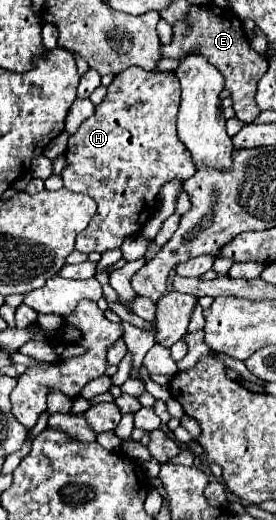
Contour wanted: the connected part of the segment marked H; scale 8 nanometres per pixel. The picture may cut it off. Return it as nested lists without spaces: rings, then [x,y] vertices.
[[[128,67],[108,85],[108,93],[94,115],[70,135],[66,167],[62,169],[64,187],[90,195],[98,205],[90,225],[76,237],[80,253],[120,249],[124,239],[136,235],[154,215],[162,185],[174,179],[186,181],[196,173],[188,149],[176,133],[178,105],[180,83],[174,73],[148,73],[140,67]]]

